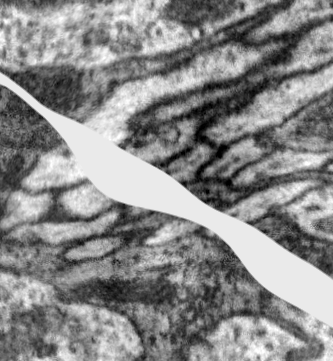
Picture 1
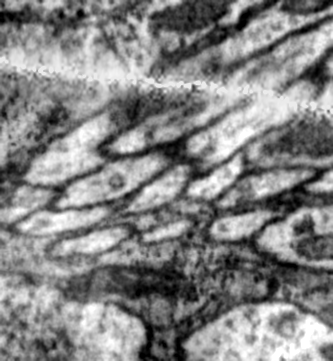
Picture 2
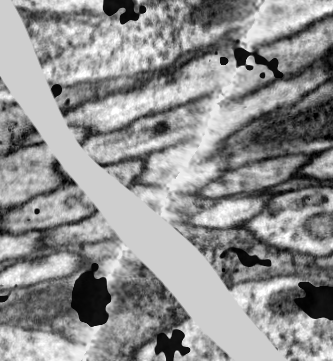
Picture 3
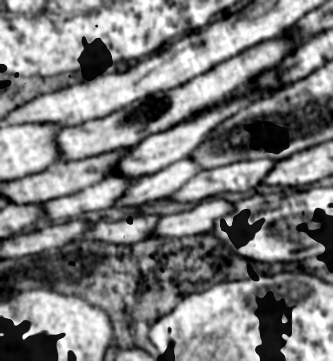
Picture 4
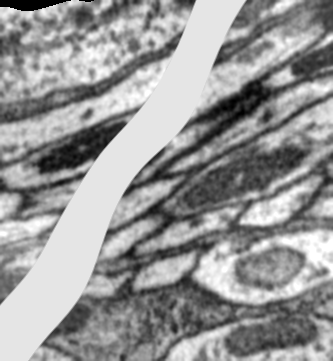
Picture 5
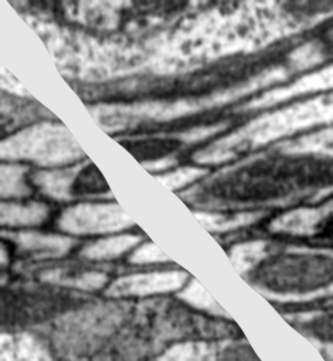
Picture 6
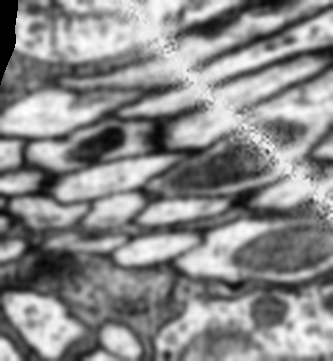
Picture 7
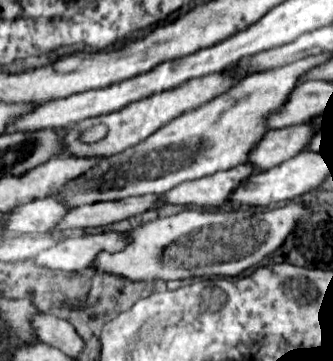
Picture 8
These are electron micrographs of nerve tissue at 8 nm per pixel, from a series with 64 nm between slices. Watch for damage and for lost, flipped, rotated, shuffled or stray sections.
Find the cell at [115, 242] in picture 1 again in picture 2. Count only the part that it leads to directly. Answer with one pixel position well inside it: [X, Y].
[94, 242]

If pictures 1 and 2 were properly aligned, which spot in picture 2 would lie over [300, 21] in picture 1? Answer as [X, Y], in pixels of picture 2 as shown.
[286, 25]

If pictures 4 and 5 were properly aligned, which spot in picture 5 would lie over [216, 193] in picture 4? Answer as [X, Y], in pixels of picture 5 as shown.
[203, 232]

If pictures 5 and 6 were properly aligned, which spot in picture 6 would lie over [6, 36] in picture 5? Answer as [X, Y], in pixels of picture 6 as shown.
[96, 16]

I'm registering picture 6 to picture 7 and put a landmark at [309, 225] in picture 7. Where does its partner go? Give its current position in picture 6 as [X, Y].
[302, 255]

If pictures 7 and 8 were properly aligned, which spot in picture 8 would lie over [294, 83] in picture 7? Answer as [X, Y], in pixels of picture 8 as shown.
[241, 85]

